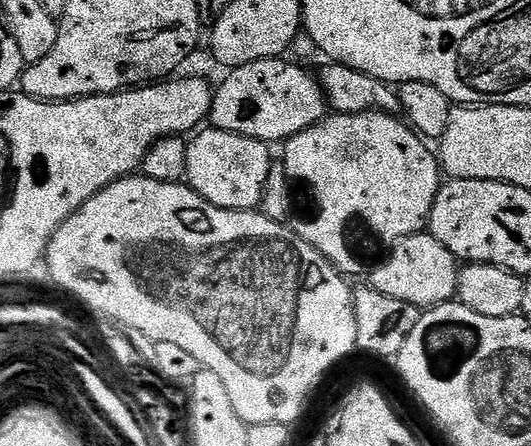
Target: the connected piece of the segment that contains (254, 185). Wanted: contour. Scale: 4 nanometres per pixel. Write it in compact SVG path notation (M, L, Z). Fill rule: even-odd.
M217 129L206 130L199 130L186 144L188 165L185 182L196 193L200 193L200 197L220 209L255 210L261 204L264 185L268 181L272 162L271 148L252 137Z

